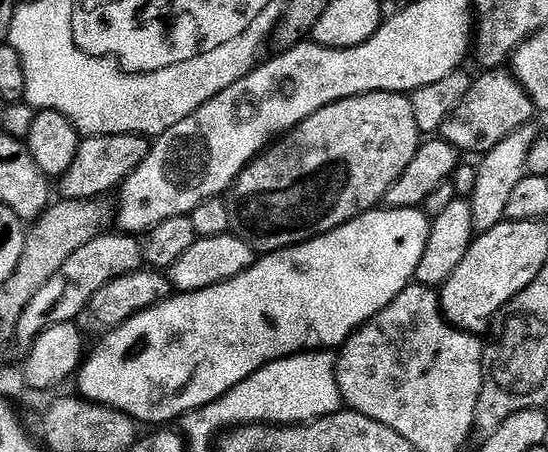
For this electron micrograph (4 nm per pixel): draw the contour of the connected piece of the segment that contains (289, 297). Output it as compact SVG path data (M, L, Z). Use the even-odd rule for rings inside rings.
M376 207L362 213L360 217L353 218L349 223L337 227L320 237L309 239L300 245L294 245L288 249L278 249L275 253L260 256L255 264L251 265L244 273L229 279L225 283L217 283L213 287L205 287L205 291L193 291L192 293L176 292L167 298L166 301L157 303L129 319L124 325L118 325L110 330L107 338L96 347L95 350L86 354L85 360L79 367L77 382L79 381L78 396L84 401L96 401L98 405L108 405L114 409L129 411L136 422L144 423L148 421L148 426L159 427L164 423L171 423L174 419L182 418L185 413L193 413L195 410L213 403L213 399L221 399L225 391L237 387L241 379L249 379L253 371L257 371L263 365L268 365L270 361L285 359L295 353L306 353L308 351L335 351L348 341L353 334L367 324L369 319L373 319L401 291L415 281L417 263L421 263L421 254L425 251L425 243L429 243L431 234L432 218L428 217L422 208L417 209L392 209L390 207Z

